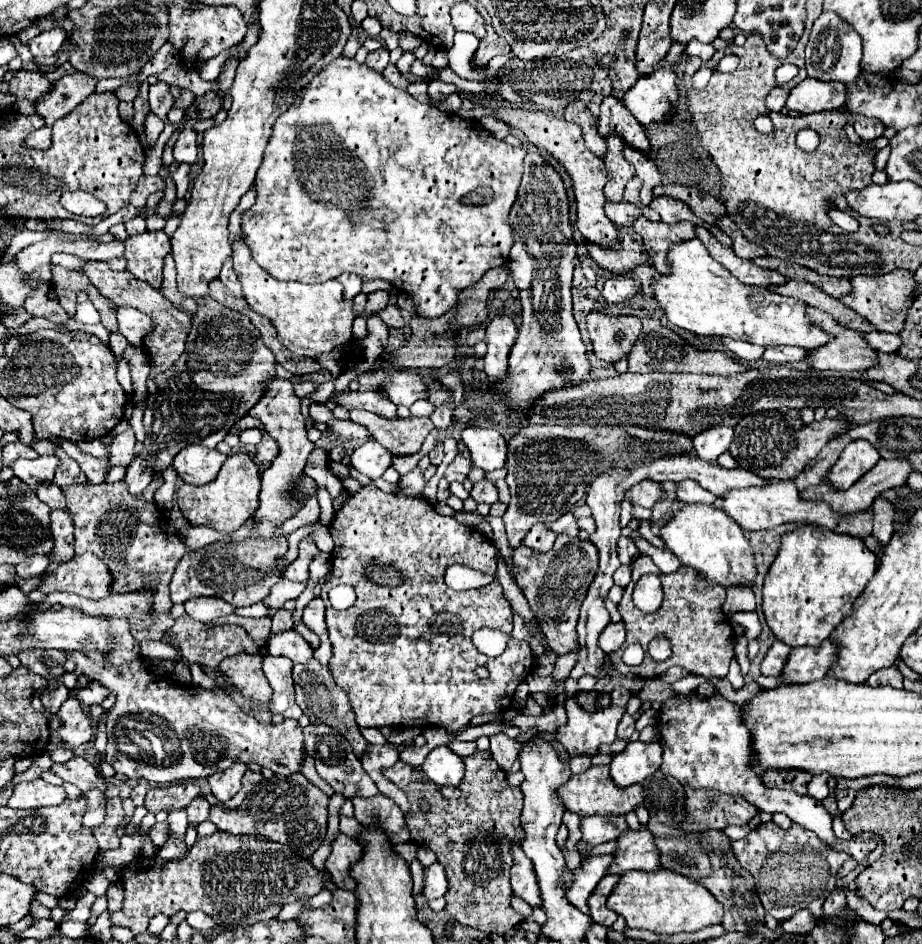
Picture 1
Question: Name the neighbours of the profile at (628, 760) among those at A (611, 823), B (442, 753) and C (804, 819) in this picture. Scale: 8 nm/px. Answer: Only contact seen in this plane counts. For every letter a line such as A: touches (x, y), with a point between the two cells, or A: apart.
A: apart
B: apart
C: touches (662, 754)

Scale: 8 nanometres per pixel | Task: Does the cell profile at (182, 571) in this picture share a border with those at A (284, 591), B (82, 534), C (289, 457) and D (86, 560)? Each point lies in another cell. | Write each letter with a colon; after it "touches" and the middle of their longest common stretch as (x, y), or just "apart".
A: touches (272, 587)
B: touches (171, 578)
C: touches (270, 539)
D: apart

